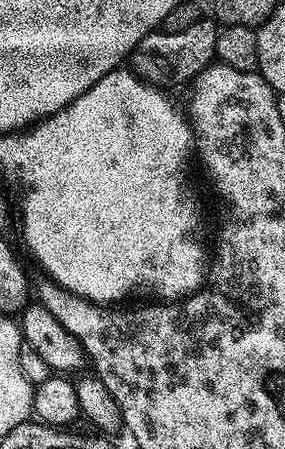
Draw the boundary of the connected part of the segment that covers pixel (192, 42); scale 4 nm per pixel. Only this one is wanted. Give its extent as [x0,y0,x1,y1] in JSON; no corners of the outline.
[130,17,218,88]

